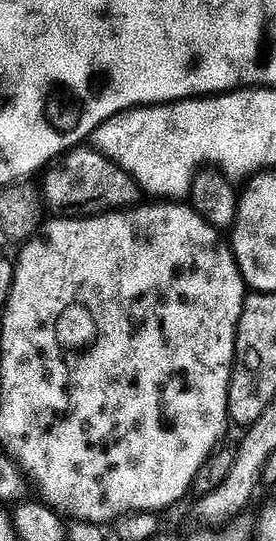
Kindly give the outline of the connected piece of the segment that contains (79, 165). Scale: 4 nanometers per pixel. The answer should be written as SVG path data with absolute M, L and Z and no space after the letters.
M80 145L67 152L59 161L53 162L43 172L42 199L56 213L71 213L76 217L95 217L113 211L126 211L141 202L140 187L112 159L88 145Z

